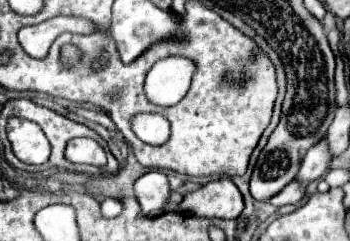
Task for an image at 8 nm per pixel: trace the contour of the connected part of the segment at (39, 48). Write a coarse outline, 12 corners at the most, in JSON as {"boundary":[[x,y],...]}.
{"boundary":[[56,17],[18,33],[22,49],[44,59],[64,32],[90,35],[87,19]]}

